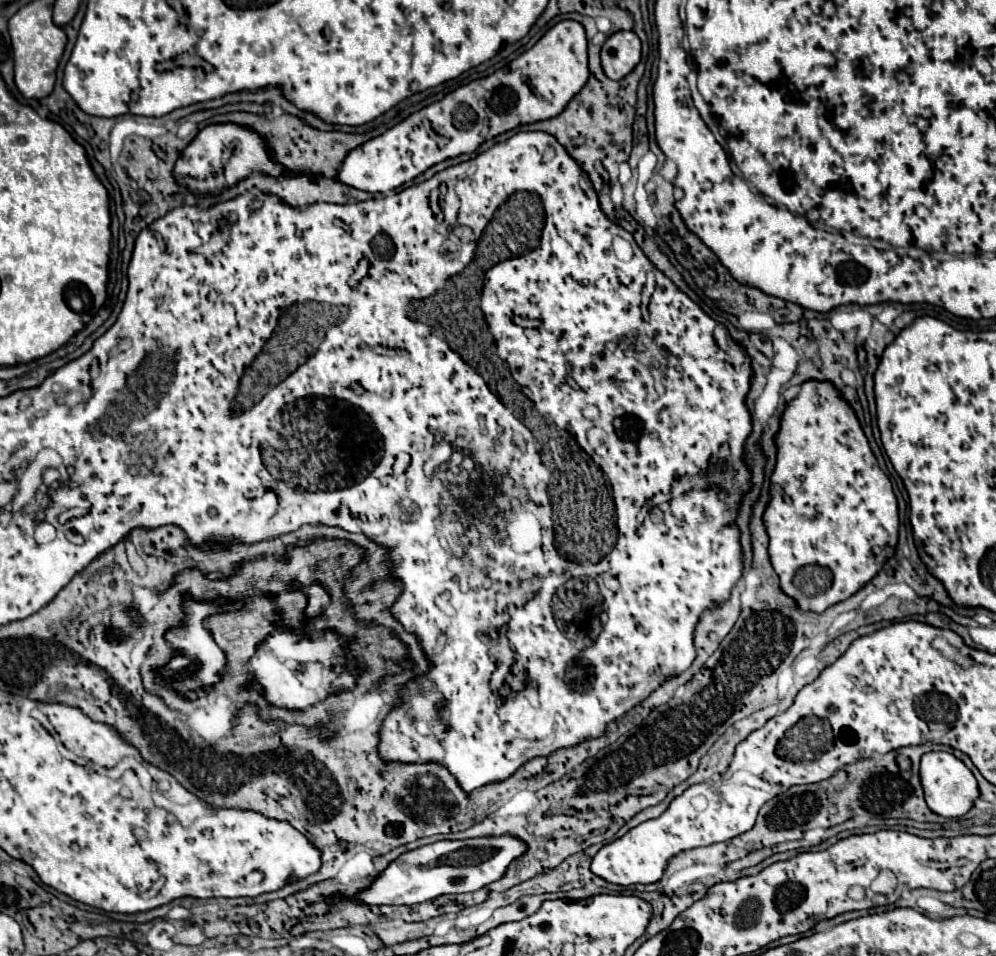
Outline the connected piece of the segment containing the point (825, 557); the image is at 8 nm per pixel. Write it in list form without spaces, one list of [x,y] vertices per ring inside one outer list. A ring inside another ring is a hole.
[[[810,380],[802,384],[800,394],[788,402],[788,408],[782,414],[776,444],[778,462],[770,486],[772,500],[764,512],[764,524],[770,536],[770,560],[780,576],[780,586],[798,602],[802,610],[824,612],[866,586],[886,564],[886,560],[894,556],[898,542],[898,502],[892,482],[880,470],[854,410],[842,400],[840,392],[830,382]],[[808,564],[818,564],[832,572],[832,584],[826,592],[806,596],[794,586],[796,570]]]

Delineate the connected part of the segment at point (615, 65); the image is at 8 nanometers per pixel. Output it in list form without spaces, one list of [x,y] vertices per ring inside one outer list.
[[[630,30],[612,34],[602,46],[602,68],[608,78],[622,80],[640,62],[640,38]]]

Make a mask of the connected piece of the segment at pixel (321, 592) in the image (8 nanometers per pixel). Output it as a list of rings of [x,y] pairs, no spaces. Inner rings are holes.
[[[314,584],[314,586],[306,586],[302,590],[308,594],[308,610],[306,610],[308,618],[318,616],[330,604],[330,596],[326,594],[326,590],[322,586]]]

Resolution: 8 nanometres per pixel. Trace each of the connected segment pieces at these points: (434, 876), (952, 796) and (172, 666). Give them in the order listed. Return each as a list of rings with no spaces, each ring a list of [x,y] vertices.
[[[512,834],[502,836],[484,836],[472,840],[442,840],[418,850],[402,854],[394,860],[368,890],[356,894],[356,900],[366,904],[396,904],[396,906],[412,906],[442,894],[458,894],[458,892],[474,892],[482,886],[496,882],[506,874],[510,862],[526,854],[526,842],[514,838]]]
[[[928,752],[922,756],[922,766],[920,766],[920,780],[924,786],[924,798],[926,804],[932,812],[944,816],[944,818],[960,818],[964,816],[974,802],[980,796],[978,782],[974,774],[964,766],[962,760],[948,752]]]
[[[188,600],[186,606],[184,606],[188,626],[166,632],[166,640],[168,640],[176,650],[182,650],[182,652],[180,652],[180,654],[178,654],[178,656],[176,656],[166,668],[164,668],[164,670],[160,670],[160,674],[174,674],[176,670],[182,670],[182,668],[186,668],[186,666],[192,664],[192,662],[200,662],[200,664],[202,664],[202,670],[200,670],[198,674],[190,676],[188,680],[178,680],[178,682],[174,684],[174,688],[176,688],[178,692],[182,692],[186,698],[198,698],[202,692],[200,692],[200,690],[194,690],[194,688],[200,688],[200,686],[204,686],[204,684],[216,684],[216,682],[220,680],[220,674],[218,674],[218,672],[224,670],[226,658],[224,658],[222,650],[216,646],[216,642],[212,640],[210,632],[202,626],[202,622],[204,622],[204,618],[206,618],[208,614],[224,612],[224,610],[228,610],[228,608],[238,608],[238,604],[230,606],[230,604],[226,604],[226,602],[216,604],[216,602],[192,602],[192,600]]]

